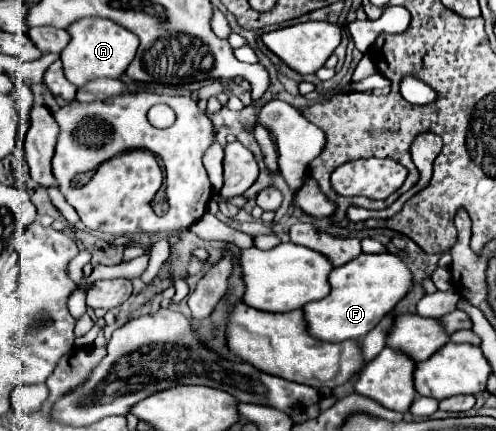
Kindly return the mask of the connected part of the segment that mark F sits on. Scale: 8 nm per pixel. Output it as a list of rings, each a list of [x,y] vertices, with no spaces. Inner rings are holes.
[[[361,253],[357,259],[335,267],[329,275],[331,293],[303,307],[309,331],[321,341],[341,343],[345,339],[365,337],[395,305],[413,289],[413,275],[409,267],[393,253],[367,255]]]

